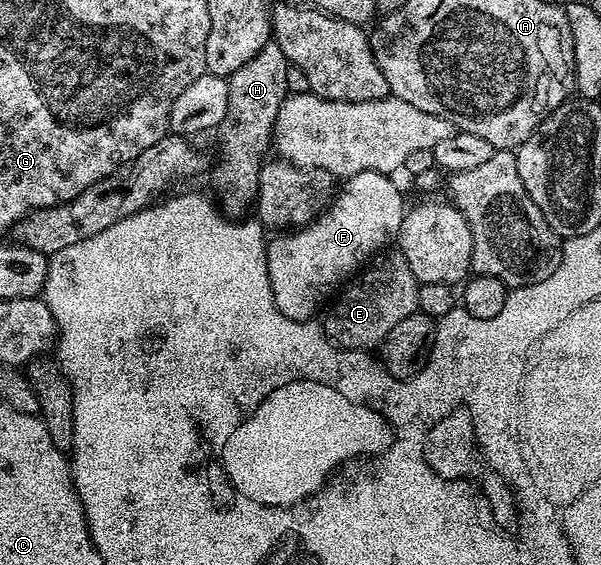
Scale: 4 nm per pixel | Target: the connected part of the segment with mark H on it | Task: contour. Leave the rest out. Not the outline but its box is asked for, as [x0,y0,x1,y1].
[208,40,290,215]

